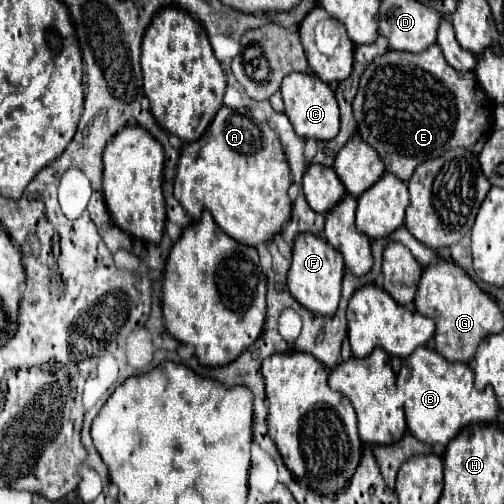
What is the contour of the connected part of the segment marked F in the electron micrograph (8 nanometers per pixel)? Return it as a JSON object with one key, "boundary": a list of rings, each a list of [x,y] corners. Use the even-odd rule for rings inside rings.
{"boundary":[[[302,234],[298,242],[294,242],[292,250],[292,266],[288,270],[288,288],[292,296],[310,312],[322,316],[334,316],[340,302],[340,286],[344,278],[344,260],[338,252],[322,238],[314,238],[312,234]]]}

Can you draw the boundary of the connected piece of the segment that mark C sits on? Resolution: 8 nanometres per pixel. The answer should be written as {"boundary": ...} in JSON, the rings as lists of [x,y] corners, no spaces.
{"boundary":[[[290,74],[282,82],[282,96],[286,106],[286,116],[290,118],[294,130],[302,138],[314,138],[314,140],[332,140],[340,130],[340,112],[334,98],[332,88],[322,82],[314,74]]]}

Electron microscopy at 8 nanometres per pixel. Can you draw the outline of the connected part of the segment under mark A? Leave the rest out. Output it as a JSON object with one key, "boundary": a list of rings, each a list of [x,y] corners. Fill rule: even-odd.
{"boundary":[[[222,106],[196,142],[186,142],[180,152],[174,178],[174,196],[195,221],[208,208],[236,242],[258,246],[270,242],[290,220],[292,200],[288,198],[290,168],[278,134],[266,120],[256,120],[248,110]]]}

